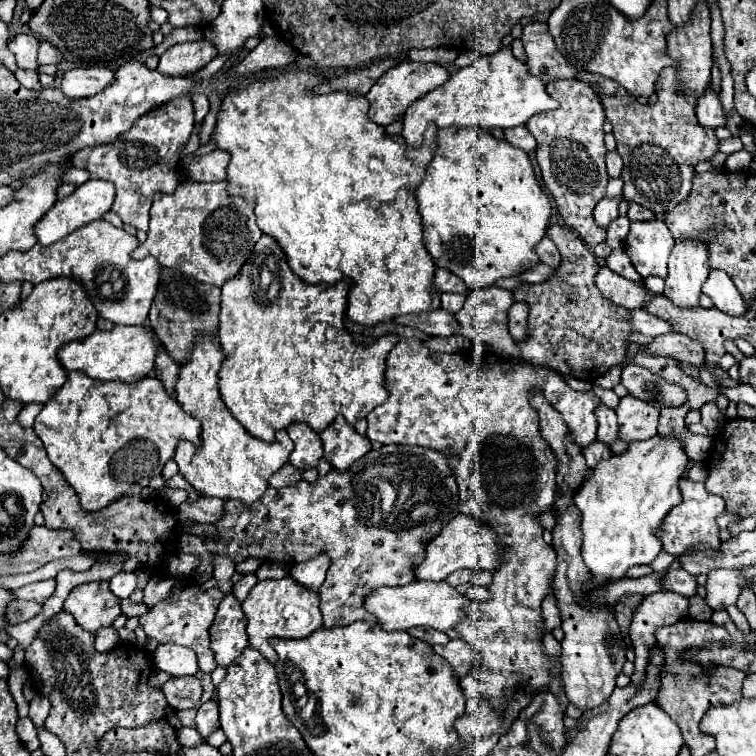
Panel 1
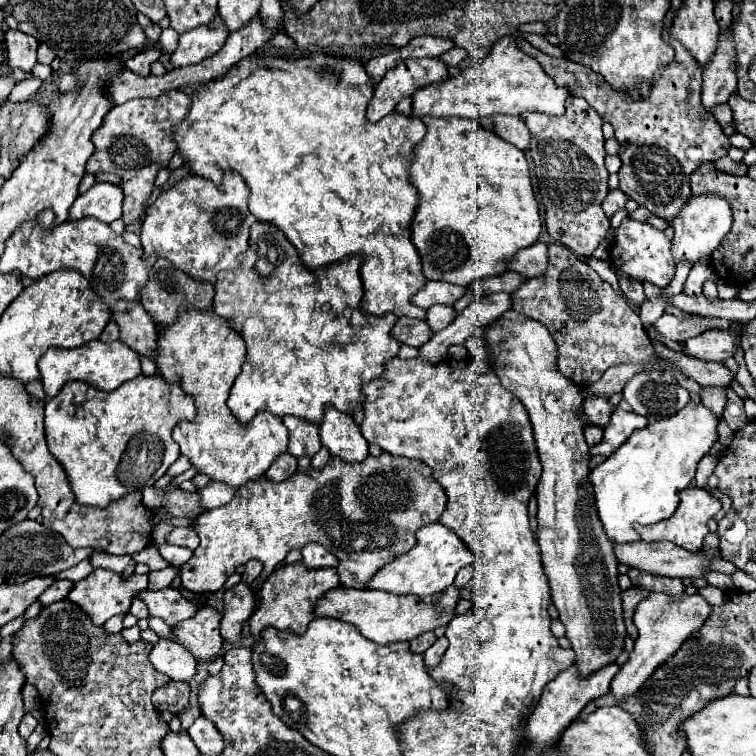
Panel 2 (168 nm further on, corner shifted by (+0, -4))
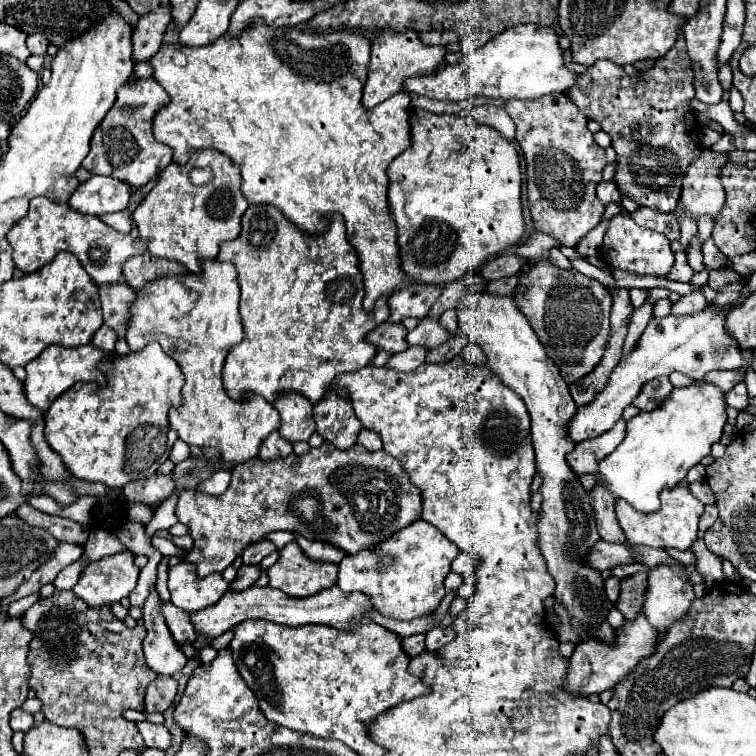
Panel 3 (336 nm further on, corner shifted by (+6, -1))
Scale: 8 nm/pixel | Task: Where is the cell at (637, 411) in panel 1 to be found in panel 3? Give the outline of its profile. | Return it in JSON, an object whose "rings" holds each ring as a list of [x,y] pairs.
{"rings":[[[620,419],[608,433],[602,433],[596,439],[588,439],[578,443],[568,455],[566,455],[566,463],[570,465],[570,469],[574,471],[576,477],[586,475],[586,473],[596,473],[598,471],[598,463],[608,457],[624,439],[626,435],[626,421]]]}

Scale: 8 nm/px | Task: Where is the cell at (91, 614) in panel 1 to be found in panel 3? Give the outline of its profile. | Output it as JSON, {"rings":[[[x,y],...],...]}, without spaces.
{"rings":[[[122,551],[90,563],[72,591],[88,605],[112,605],[130,595],[138,583],[138,573],[140,569],[134,565],[134,555]]]}

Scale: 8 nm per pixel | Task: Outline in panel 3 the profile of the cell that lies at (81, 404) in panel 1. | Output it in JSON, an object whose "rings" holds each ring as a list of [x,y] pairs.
{"rings":[[[156,341],[148,343],[148,345],[146,345],[142,351],[138,351],[138,353],[128,353],[128,355],[124,355],[124,357],[122,357],[122,355],[112,355],[112,359],[108,357],[106,361],[100,361],[100,369],[106,373],[106,385],[100,387],[100,385],[96,385],[96,383],[76,383],[76,385],[70,387],[66,393],[62,393],[62,395],[50,405],[50,409],[44,413],[44,423],[46,423],[44,435],[46,435],[48,445],[62,457],[66,469],[68,469],[74,477],[84,479],[84,481],[98,481],[98,483],[104,483],[104,485],[110,487],[110,489],[116,489],[116,487],[122,489],[122,487],[124,487],[126,483],[130,483],[130,481],[136,481],[136,479],[140,479],[140,477],[148,477],[148,475],[156,473],[156,469],[170,457],[172,445],[174,445],[174,441],[178,439],[178,435],[176,435],[176,431],[174,431],[174,429],[170,427],[170,423],[168,423],[168,409],[170,409],[172,405],[178,405],[178,403],[180,403],[180,389],[182,389],[182,385],[184,385],[184,375],[182,375],[178,363],[176,363],[172,357],[168,357],[168,355],[162,351],[160,343],[156,343]]]}

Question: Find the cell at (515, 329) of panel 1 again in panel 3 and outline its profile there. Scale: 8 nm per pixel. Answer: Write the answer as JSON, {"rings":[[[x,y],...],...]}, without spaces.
{"rings":[[[488,291],[466,293],[458,301],[456,311],[460,321],[460,333],[482,347],[484,355],[488,357],[488,367],[500,375],[506,387],[510,387],[522,397],[532,417],[532,443],[536,451],[536,465],[544,477],[540,487],[544,501],[538,521],[538,545],[546,559],[548,573],[556,581],[554,597],[562,601],[562,605],[568,609],[572,627],[580,633],[580,637],[590,639],[592,635],[582,631],[580,623],[606,621],[612,603],[608,601],[608,597],[604,597],[604,581],[600,573],[584,565],[584,555],[596,541],[600,541],[600,535],[592,517],[590,493],[584,491],[584,487],[566,463],[566,453],[574,449],[574,443],[568,441],[566,425],[576,413],[576,403],[568,393],[568,383],[560,377],[556,365],[548,361],[546,349],[540,345],[524,313],[516,307],[512,295],[500,297]]]}

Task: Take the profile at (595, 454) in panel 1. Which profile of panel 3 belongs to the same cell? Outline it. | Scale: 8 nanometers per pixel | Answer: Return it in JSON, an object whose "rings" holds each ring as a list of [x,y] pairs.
{"rings":[[[750,275],[740,277],[738,281],[718,289],[718,295],[706,305],[702,313],[694,315],[668,315],[668,317],[652,317],[646,331],[640,335],[636,347],[632,353],[622,357],[622,361],[616,365],[612,375],[608,377],[606,389],[594,397],[592,403],[578,407],[576,415],[568,423],[568,437],[572,443],[580,443],[586,439],[594,439],[614,427],[614,423],[622,417],[624,407],[628,407],[640,393],[640,389],[662,375],[670,375],[672,371],[684,373],[694,381],[704,379],[706,373],[714,369],[750,369],[750,363],[744,361],[740,345],[734,341],[734,337],[728,333],[726,317],[724,313],[718,313],[716,309],[730,309],[736,305],[736,301],[742,297],[744,287],[748,285]]]}

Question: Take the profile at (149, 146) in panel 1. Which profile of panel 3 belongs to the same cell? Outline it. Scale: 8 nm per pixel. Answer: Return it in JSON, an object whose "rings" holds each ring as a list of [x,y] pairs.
{"rings":[[[150,77],[138,79],[132,85],[126,83],[118,89],[118,99],[114,107],[106,113],[102,123],[96,127],[90,153],[82,161],[82,167],[96,175],[108,175],[130,183],[132,187],[142,187],[154,179],[168,163],[172,163],[172,149],[160,145],[152,137],[152,117],[168,103],[168,93]]]}

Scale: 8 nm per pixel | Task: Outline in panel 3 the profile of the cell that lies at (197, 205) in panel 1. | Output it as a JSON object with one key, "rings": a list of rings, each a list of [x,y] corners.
{"rings":[[[206,151],[206,159],[196,153],[186,165],[170,163],[160,175],[154,189],[142,199],[132,219],[140,231],[140,239],[148,241],[148,251],[156,257],[180,261],[190,273],[200,273],[202,259],[214,259],[218,255],[220,243],[236,239],[240,233],[240,217],[248,207],[240,191],[240,169],[232,165],[230,157],[222,155],[222,183],[192,185],[188,179],[190,169],[204,167],[214,161],[214,153]]]}

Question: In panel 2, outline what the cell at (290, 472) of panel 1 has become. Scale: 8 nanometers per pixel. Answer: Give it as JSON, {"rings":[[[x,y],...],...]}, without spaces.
{"rings":[[[286,452],[286,454],[278,456],[278,460],[274,460],[274,464],[270,466],[270,470],[266,472],[266,478],[270,478],[272,482],[284,482],[294,472],[296,472],[296,460],[294,460],[294,456],[290,456]]]}

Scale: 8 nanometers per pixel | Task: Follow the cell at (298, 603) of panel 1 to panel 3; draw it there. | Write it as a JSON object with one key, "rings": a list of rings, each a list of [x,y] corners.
{"rings":[[[290,541],[280,549],[278,561],[266,573],[270,577],[270,587],[282,589],[292,597],[316,595],[330,587],[330,583],[338,581],[336,563],[324,563],[306,557],[296,541]]]}

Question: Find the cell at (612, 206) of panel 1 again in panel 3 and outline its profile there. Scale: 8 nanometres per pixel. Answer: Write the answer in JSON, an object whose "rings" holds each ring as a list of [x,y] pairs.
{"rings":[[[600,181],[600,185],[598,185],[598,197],[600,197],[600,201],[602,201],[604,205],[608,205],[608,203],[612,203],[612,201],[620,203],[624,195],[618,191],[618,187],[616,187],[614,181]]]}

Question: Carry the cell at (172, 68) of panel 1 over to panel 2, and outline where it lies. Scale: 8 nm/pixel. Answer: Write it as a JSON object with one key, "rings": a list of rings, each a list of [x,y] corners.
{"rings":[[[216,20],[210,26],[198,26],[180,36],[178,48],[172,52],[172,66],[190,66],[198,64],[210,56],[214,56],[226,42],[226,28],[222,28],[222,20]]]}

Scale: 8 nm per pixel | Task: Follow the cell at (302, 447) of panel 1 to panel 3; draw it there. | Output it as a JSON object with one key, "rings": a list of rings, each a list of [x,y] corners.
{"rings":[[[280,393],[274,407],[282,419],[280,435],[290,443],[308,441],[316,431],[312,421],[312,403],[306,397],[300,397],[300,393]]]}

